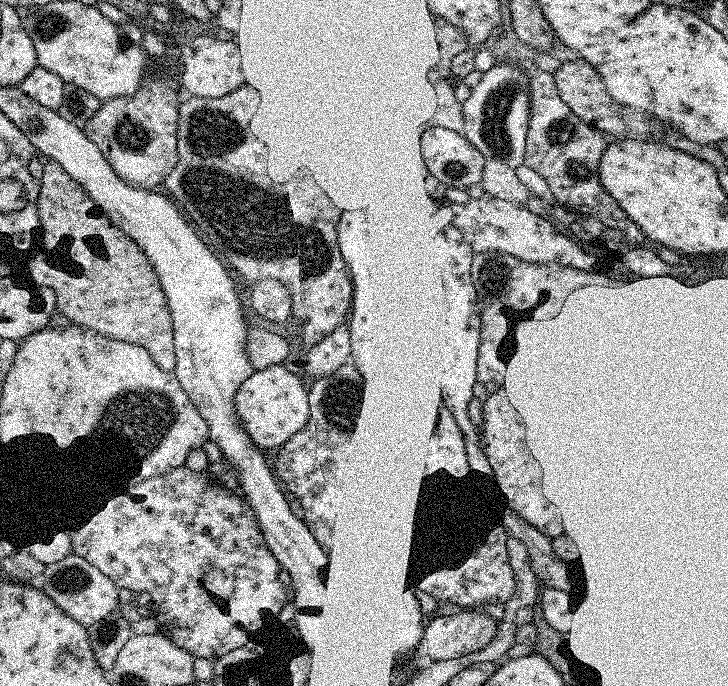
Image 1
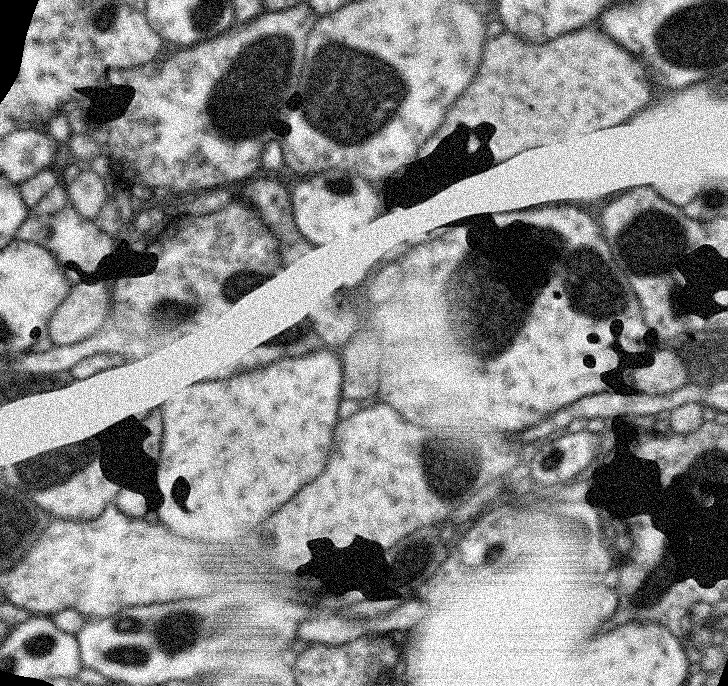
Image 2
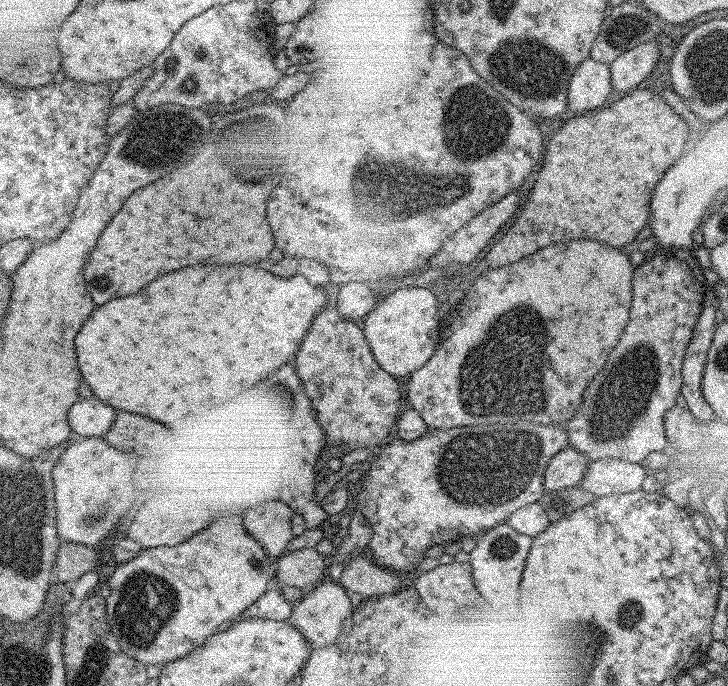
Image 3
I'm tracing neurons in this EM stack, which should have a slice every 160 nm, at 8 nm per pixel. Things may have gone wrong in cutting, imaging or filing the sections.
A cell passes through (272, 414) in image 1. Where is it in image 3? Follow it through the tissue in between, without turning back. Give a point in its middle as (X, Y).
(402, 332)

